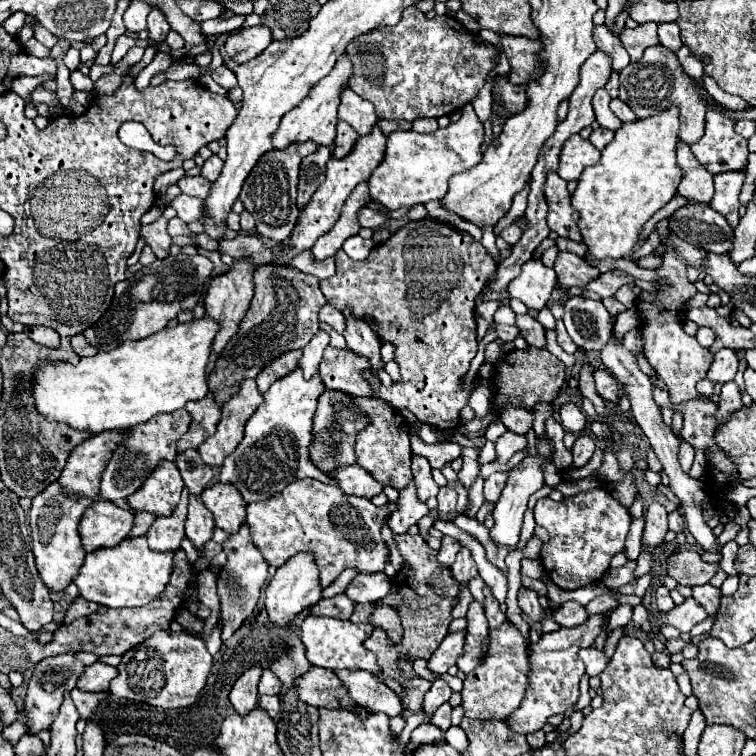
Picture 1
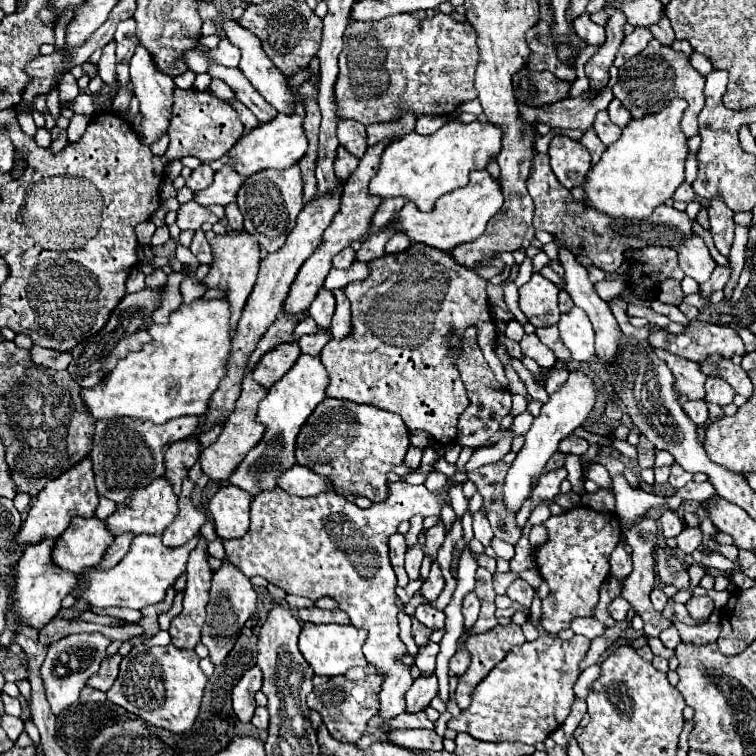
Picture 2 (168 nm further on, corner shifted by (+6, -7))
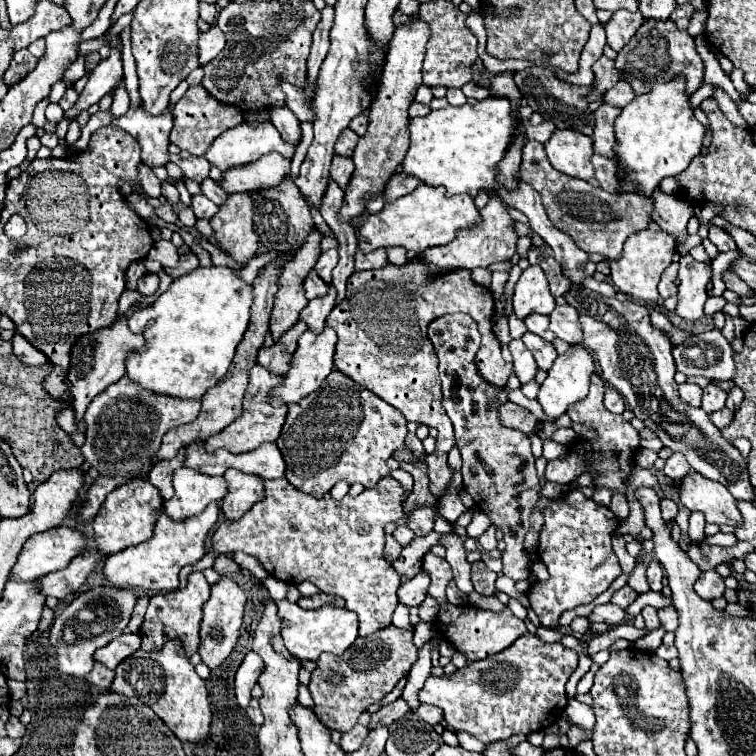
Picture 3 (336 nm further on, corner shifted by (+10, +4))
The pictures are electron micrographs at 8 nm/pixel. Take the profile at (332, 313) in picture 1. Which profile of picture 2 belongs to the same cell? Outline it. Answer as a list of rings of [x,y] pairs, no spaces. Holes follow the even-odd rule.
[[[319,289],[317,297],[311,303],[309,317],[313,317],[317,321],[317,325],[321,325],[321,327],[329,327],[333,311],[335,311],[335,297],[333,297],[333,293],[327,291],[327,289]]]

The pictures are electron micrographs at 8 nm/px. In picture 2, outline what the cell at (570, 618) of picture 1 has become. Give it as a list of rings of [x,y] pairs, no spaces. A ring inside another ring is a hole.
[[[587,617],[587,619],[575,619],[575,621],[571,623],[571,629],[573,629],[577,635],[583,635],[583,637],[587,637],[587,639],[595,639],[595,637],[603,635],[607,627],[605,627],[603,623],[599,623],[595,617]]]

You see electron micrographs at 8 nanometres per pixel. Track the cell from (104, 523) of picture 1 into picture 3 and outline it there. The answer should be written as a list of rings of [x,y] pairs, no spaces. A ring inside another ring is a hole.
[[[67,526],[33,534],[33,538],[25,542],[11,578],[35,580],[49,572],[63,570],[75,556],[85,552],[85,544],[85,536]]]

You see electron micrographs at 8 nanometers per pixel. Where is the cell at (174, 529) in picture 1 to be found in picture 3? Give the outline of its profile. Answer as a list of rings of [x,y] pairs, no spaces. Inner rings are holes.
[[[187,466],[173,472],[173,488],[175,496],[165,502],[165,514],[175,522],[197,516],[209,502],[221,500],[227,492],[223,476],[207,476]]]

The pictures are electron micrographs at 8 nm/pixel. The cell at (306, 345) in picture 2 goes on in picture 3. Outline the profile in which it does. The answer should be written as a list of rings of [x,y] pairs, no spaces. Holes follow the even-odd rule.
[[[329,290],[325,296],[317,298],[317,300],[311,300],[299,314],[299,320],[307,324],[307,328],[313,332],[313,334],[319,334],[323,332],[325,328],[325,318],[329,316],[329,312],[333,310],[335,306],[335,292]]]

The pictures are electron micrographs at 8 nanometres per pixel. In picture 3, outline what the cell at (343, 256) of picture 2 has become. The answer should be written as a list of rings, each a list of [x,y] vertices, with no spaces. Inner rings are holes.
[[[327,250],[327,252],[323,252],[323,254],[319,256],[319,260],[317,260],[315,270],[317,270],[317,274],[319,274],[327,284],[329,284],[329,280],[331,280],[331,270],[337,266],[337,260],[339,260],[337,250]]]

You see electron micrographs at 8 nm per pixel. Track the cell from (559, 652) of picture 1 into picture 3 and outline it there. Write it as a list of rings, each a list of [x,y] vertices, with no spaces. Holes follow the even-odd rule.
[[[537,634],[519,636],[501,654],[467,664],[451,676],[429,676],[419,700],[443,708],[449,728],[469,732],[483,744],[513,734],[531,734],[555,724],[567,706],[565,684],[577,668],[577,654],[559,642],[547,644]]]

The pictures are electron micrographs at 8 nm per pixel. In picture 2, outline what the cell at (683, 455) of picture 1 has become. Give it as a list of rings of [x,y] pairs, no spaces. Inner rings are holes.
[[[677,463],[671,465],[671,475],[669,475],[669,485],[675,489],[681,489],[683,485],[687,485],[693,479],[691,473],[683,471],[683,467],[677,467]]]

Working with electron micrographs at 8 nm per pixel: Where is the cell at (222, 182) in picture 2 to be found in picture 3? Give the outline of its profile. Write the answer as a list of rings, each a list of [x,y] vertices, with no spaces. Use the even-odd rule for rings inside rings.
[[[273,152],[269,156],[261,156],[261,160],[247,164],[245,168],[227,168],[223,178],[217,182],[227,194],[235,192],[251,192],[265,186],[277,186],[285,174],[289,174],[291,160]]]

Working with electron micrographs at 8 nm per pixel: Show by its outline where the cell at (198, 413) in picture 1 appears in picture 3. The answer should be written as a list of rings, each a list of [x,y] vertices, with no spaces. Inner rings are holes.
[[[181,448],[173,460],[159,460],[149,470],[147,480],[153,482],[153,486],[157,486],[161,490],[163,500],[169,500],[173,496],[171,478],[173,478],[173,472],[183,466],[183,462],[185,462],[185,448]]]

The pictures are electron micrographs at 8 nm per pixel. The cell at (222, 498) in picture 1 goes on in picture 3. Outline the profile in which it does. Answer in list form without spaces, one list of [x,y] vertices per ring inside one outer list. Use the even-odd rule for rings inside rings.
[[[237,470],[225,472],[227,482],[227,494],[221,500],[221,510],[225,518],[239,520],[255,502],[263,496],[263,480],[257,480],[255,476],[245,476]]]

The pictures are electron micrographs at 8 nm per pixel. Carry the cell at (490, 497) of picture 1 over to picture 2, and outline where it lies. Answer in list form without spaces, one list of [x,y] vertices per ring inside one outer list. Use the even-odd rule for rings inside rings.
[[[477,511],[473,515],[473,531],[475,531],[475,539],[479,539],[483,543],[483,547],[489,547],[493,541],[493,531],[489,521],[485,519],[485,515],[481,511]]]

